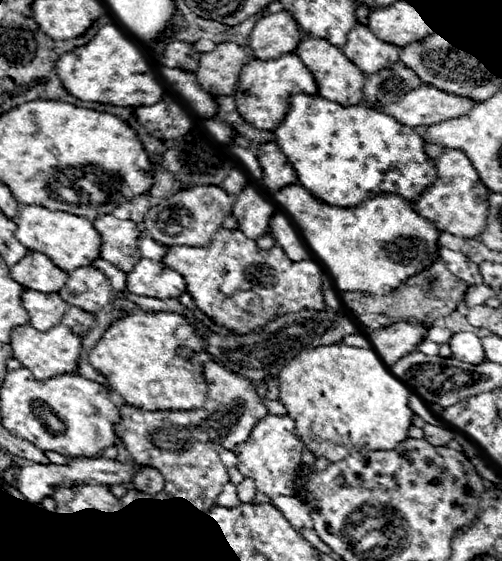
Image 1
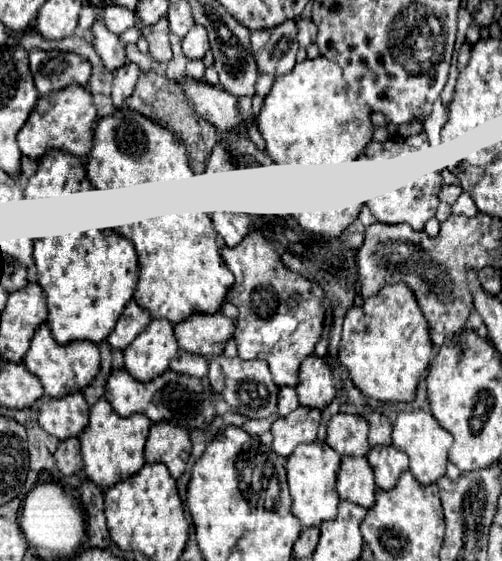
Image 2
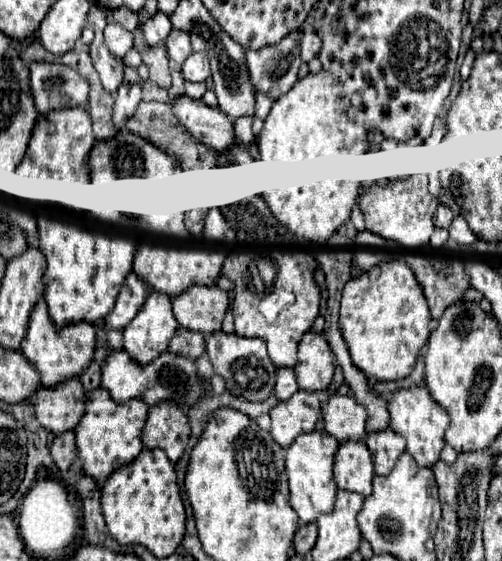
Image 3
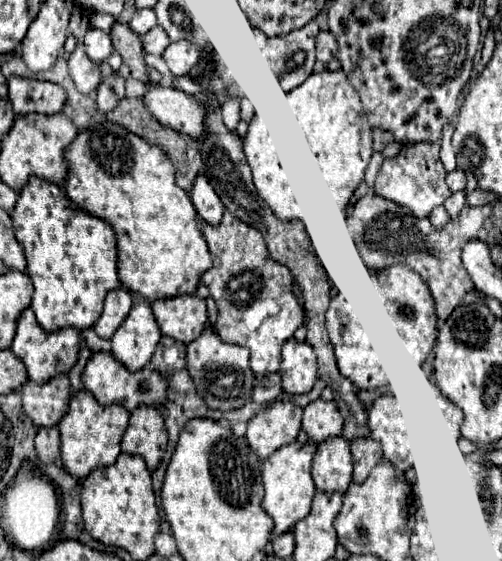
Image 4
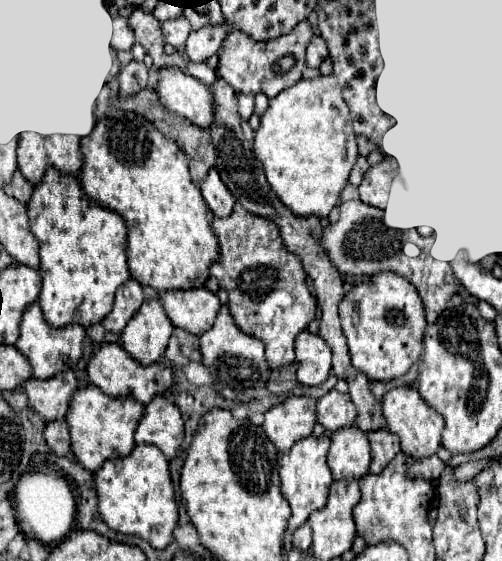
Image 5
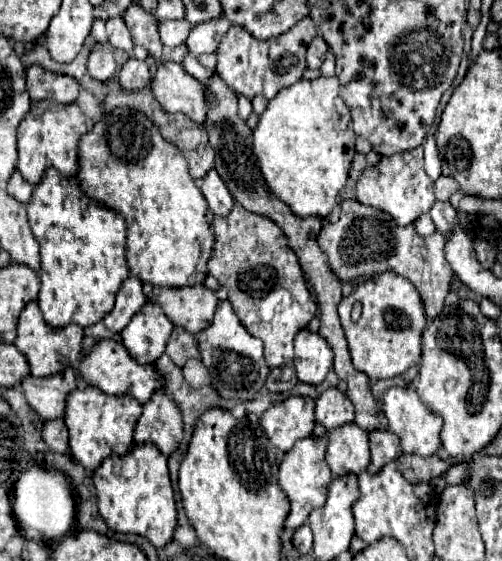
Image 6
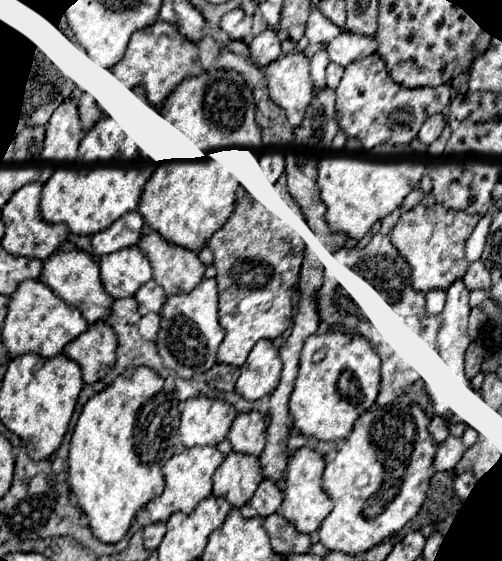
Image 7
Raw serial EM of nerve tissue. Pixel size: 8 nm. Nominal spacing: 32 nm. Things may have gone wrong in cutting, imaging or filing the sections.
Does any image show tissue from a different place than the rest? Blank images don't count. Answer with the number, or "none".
none

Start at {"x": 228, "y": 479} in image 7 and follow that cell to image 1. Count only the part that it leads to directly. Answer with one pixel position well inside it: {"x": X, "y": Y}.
{"x": 34, "y": 271}

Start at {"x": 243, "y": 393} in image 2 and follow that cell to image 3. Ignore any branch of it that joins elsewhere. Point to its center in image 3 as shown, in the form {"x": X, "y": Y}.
{"x": 243, "y": 363}

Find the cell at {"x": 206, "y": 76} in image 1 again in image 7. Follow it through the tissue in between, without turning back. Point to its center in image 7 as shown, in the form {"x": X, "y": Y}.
{"x": 4, "y": 271}

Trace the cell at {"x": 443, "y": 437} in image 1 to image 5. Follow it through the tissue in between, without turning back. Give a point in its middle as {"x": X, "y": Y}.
{"x": 318, "y": 50}

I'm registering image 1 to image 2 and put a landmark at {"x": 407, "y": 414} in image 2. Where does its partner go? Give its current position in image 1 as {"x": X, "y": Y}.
{"x": 80, "y": 350}

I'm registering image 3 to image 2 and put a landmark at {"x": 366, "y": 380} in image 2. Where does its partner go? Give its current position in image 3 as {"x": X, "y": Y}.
{"x": 365, "y": 360}

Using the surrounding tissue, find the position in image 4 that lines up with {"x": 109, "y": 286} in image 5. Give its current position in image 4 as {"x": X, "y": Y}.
{"x": 99, "y": 291}

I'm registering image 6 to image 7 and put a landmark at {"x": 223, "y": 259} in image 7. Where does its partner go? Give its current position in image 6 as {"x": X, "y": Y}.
{"x": 226, "y": 278}

